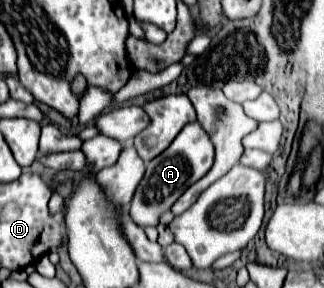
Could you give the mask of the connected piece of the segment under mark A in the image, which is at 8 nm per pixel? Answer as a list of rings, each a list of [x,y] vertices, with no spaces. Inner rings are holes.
[[[197,122],[187,124],[187,128],[183,128],[183,132],[179,132],[179,136],[173,140],[173,144],[163,154],[159,154],[157,158],[153,158],[147,164],[145,176],[139,182],[137,192],[131,200],[129,216],[141,228],[159,226],[159,218],[165,212],[169,212],[171,206],[179,200],[179,196],[191,184],[195,184],[201,176],[205,176],[211,166],[213,166],[213,144],[211,144],[209,136],[203,134],[203,128]]]

